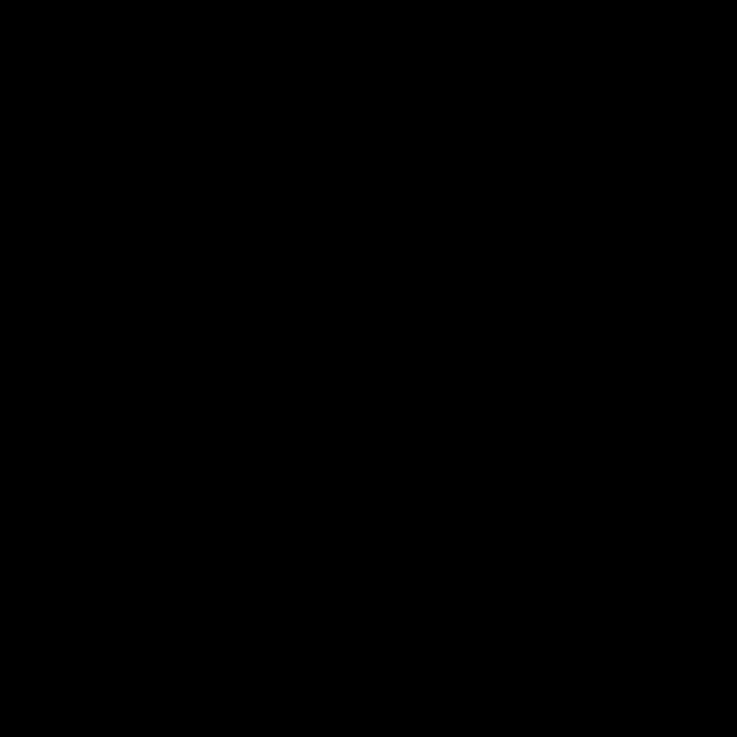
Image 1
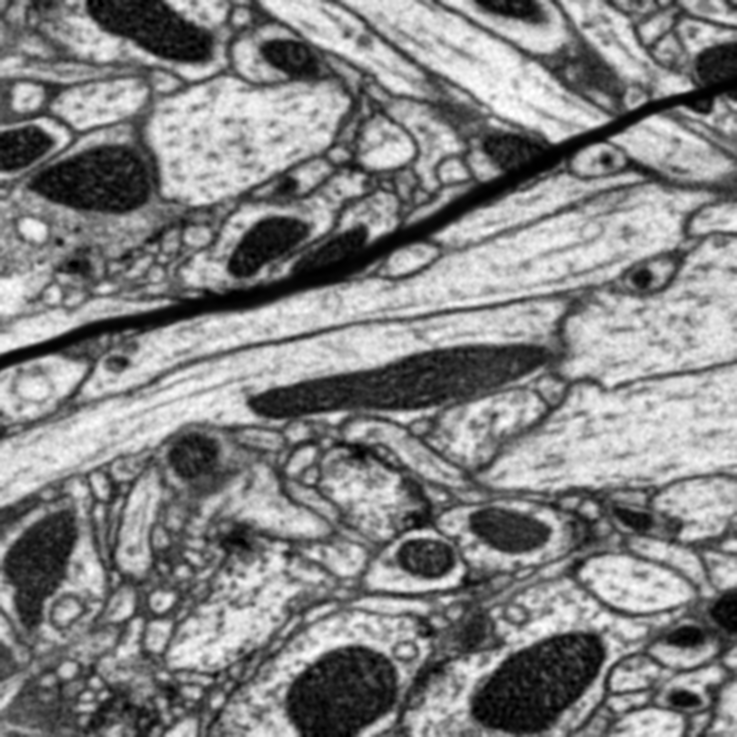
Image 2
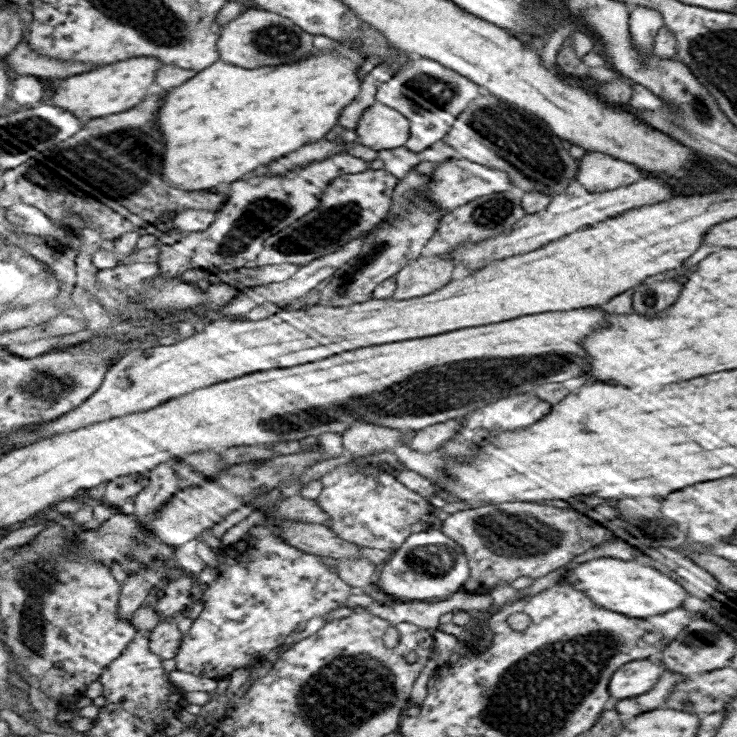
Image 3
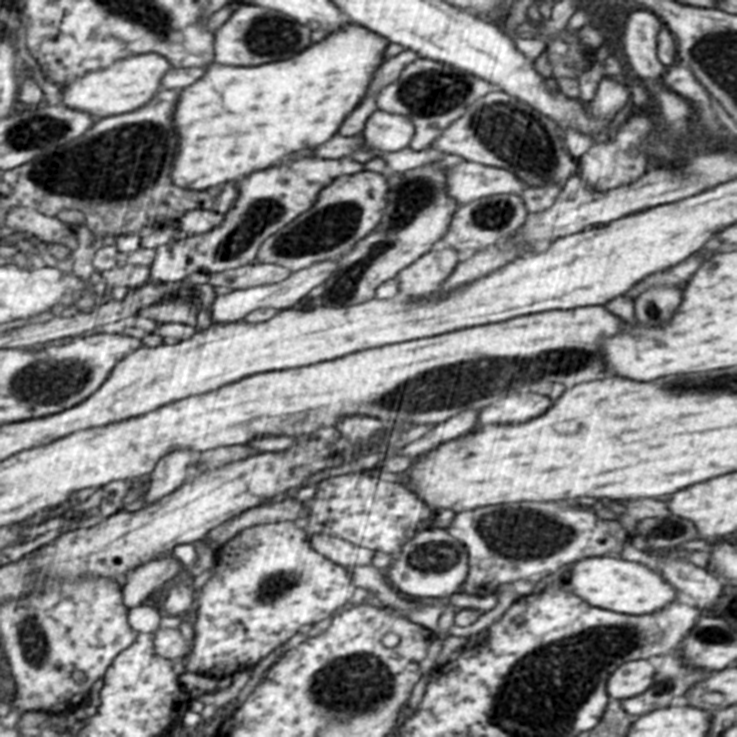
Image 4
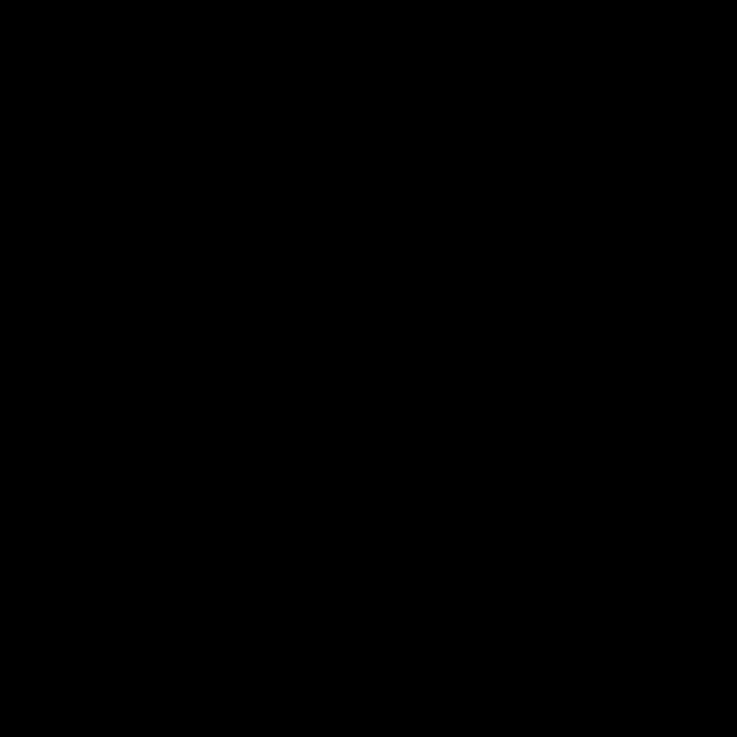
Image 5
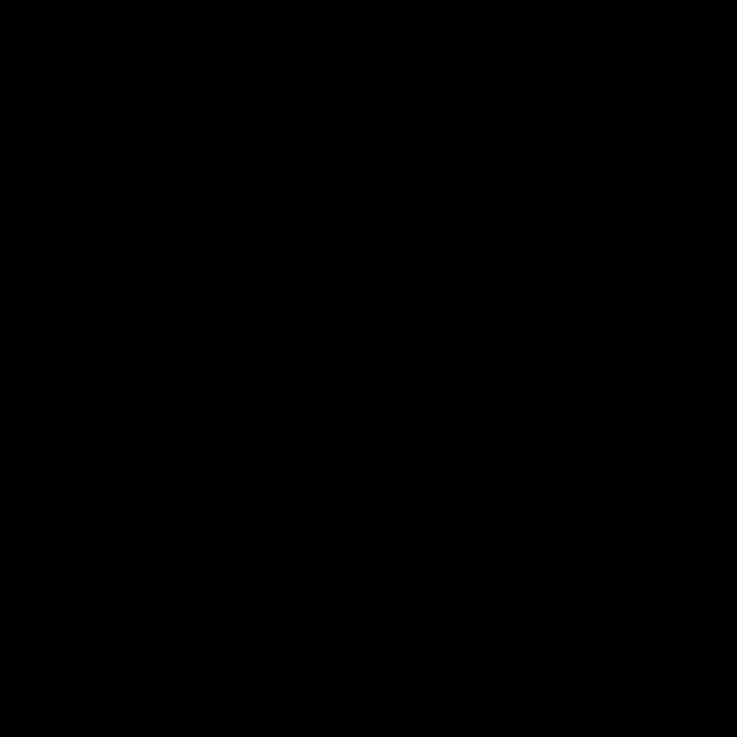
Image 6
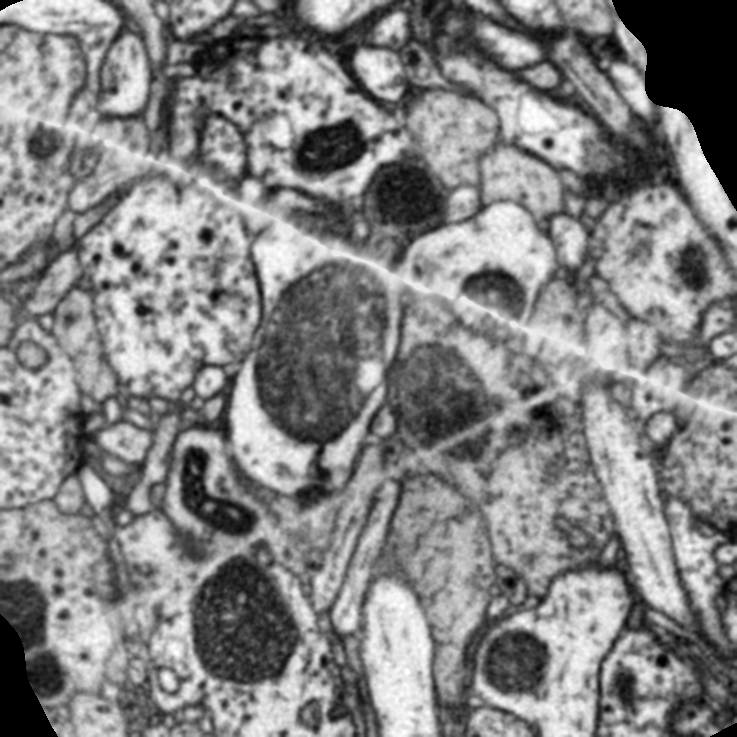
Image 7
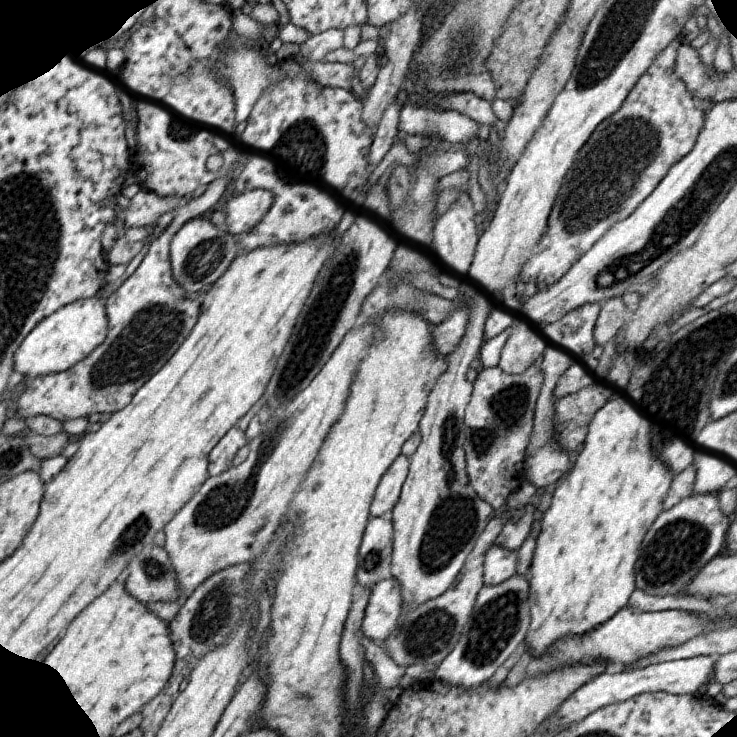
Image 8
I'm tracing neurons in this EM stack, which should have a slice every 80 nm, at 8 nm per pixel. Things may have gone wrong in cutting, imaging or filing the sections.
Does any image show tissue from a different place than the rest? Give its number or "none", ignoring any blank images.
7

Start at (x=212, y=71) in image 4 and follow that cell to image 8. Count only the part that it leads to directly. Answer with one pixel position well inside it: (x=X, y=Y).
(x=583, y=571)

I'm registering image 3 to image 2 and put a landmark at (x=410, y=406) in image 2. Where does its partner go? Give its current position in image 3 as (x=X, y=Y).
(x=414, y=416)

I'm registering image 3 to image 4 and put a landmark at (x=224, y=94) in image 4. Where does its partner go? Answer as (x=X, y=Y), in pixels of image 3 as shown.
(x=224, y=94)

